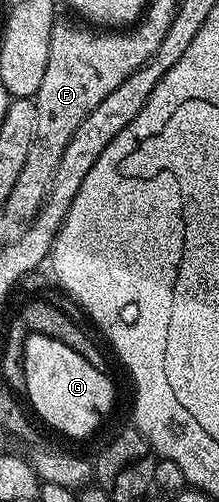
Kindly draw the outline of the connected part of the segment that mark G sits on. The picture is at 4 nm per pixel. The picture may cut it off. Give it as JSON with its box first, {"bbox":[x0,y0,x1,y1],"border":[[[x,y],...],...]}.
{"bbox":[24,334,116,439],"border":[[[29,334],[24,342],[25,389],[27,406],[36,410],[35,418],[53,427],[60,435],[84,439],[100,427],[100,422],[112,411],[116,391],[107,370],[100,370],[62,344],[54,335]]]}

